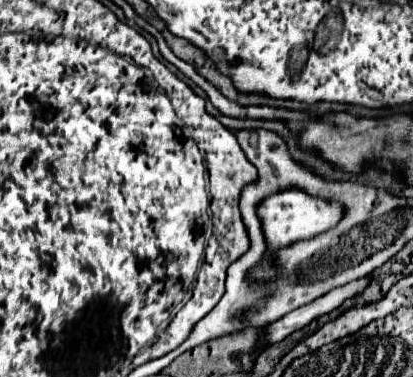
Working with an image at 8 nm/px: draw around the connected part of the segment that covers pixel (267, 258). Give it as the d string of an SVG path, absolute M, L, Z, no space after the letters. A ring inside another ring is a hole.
M293 186L293 188L277 190L271 196L267 196L265 200L261 200L259 208L257 208L257 216L263 222L267 254L259 260L259 264L255 268L249 270L249 282L269 284L269 282L275 282L275 280L281 278L281 270L275 264L275 252L279 252L281 248L291 246L299 240L309 240L309 238L315 238L317 234L323 234L323 232L331 230L345 216L345 208L337 200L311 196L305 190Z

